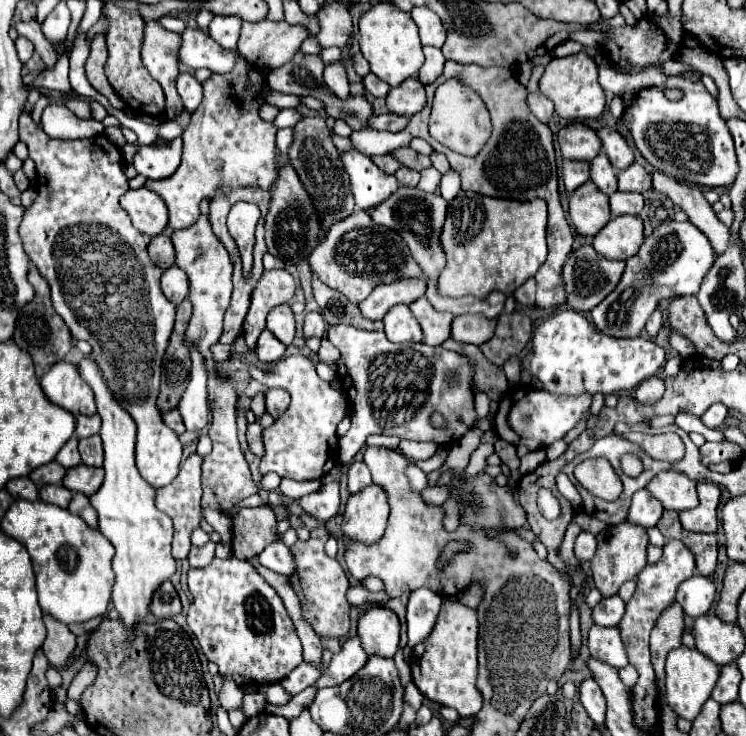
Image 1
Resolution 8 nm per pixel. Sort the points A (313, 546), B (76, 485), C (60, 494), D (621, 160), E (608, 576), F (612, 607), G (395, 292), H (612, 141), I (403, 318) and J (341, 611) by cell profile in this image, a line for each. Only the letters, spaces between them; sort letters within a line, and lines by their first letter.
A J
B
C
D H
E
F
G
I

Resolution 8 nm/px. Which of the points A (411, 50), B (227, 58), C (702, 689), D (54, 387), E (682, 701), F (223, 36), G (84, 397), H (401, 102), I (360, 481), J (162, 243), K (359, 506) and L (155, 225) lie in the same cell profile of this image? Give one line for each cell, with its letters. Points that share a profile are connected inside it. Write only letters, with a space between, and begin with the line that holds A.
A
B
C E
D G
F
H
I
J
K
L

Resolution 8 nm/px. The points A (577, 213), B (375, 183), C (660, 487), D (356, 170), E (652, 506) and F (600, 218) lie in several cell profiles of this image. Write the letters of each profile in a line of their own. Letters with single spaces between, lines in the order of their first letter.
A F
B D
C
E

